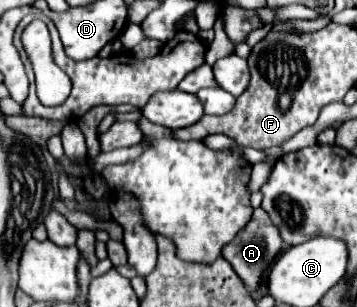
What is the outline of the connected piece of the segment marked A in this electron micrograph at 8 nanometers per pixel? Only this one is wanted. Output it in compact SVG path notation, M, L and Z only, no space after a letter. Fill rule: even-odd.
M255 208L247 228L243 228L243 232L239 232L239 236L231 244L227 244L227 248L223 248L223 258L233 266L233 270L249 290L257 290L261 278L271 268L281 248L283 248L283 240L279 236L279 230L275 228L275 224L271 222L271 218L263 208Z

